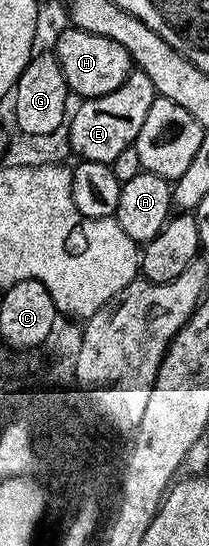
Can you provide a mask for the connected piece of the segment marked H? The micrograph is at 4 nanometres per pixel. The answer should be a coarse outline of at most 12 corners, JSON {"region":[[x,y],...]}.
{"region":[[73,24],[52,53],[71,95],[116,92],[132,69],[116,40]]}

